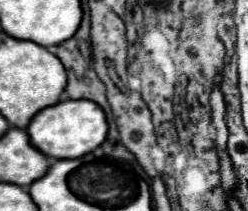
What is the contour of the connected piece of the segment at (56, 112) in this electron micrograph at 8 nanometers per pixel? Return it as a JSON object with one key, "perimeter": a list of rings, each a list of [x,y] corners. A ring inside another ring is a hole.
{"perimeter":[[[60,101],[56,105],[50,105],[42,111],[38,111],[30,125],[26,127],[26,133],[30,137],[30,143],[42,151],[46,157],[52,159],[74,159],[74,157],[82,157],[86,153],[92,153],[104,139],[108,133],[108,123],[106,123],[106,115],[104,111],[94,103],[94,101]]]}

